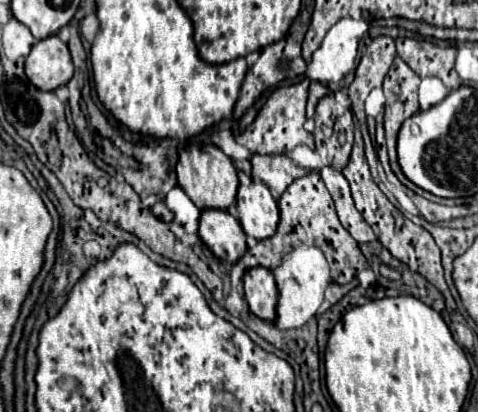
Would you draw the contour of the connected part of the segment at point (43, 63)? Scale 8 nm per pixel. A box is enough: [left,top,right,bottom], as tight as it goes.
[25,35,73,91]

